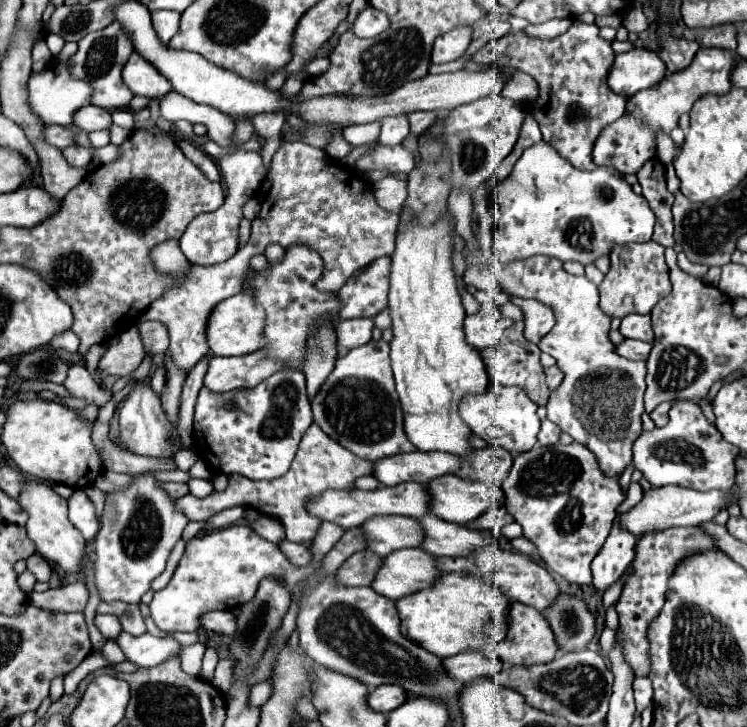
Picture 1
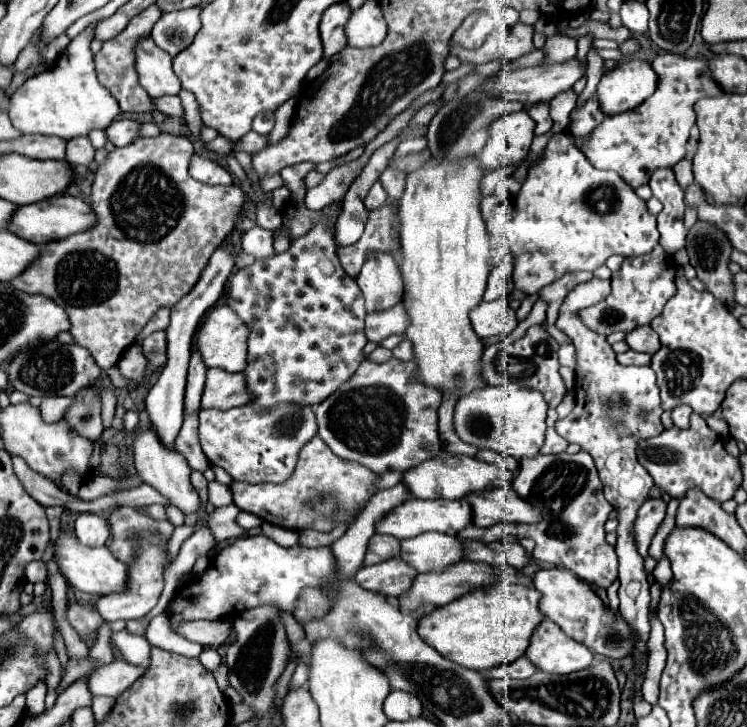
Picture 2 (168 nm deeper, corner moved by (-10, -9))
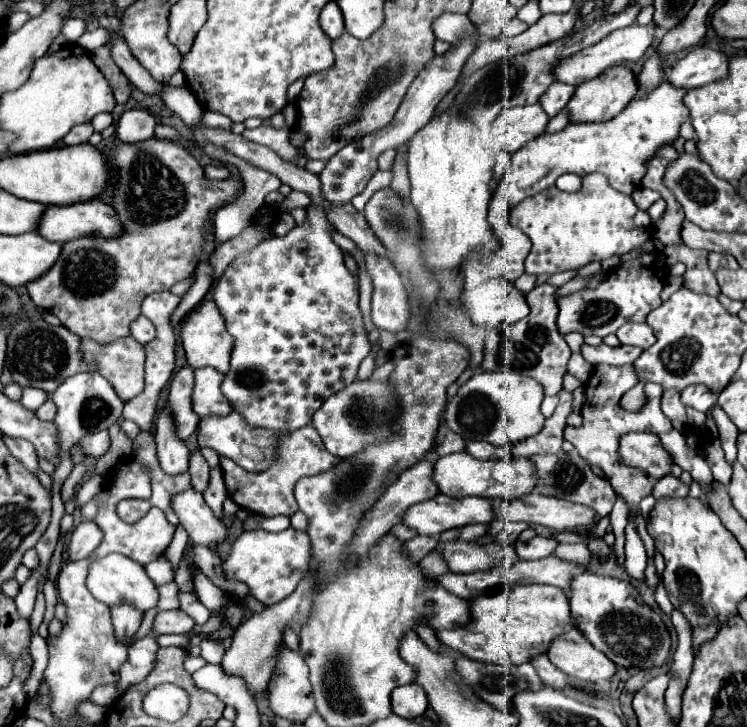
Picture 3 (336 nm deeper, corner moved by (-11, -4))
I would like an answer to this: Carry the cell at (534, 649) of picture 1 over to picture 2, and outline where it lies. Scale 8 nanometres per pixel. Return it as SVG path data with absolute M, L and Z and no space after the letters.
M545 619L531 635L531 645L525 649L525 657L541 671L567 675L585 669L593 661L591 649L567 637L559 625Z

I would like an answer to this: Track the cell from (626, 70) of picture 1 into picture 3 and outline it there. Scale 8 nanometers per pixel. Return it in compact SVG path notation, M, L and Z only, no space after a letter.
M624 64L612 66L606 72L602 72L600 76L592 78L592 80L588 80L588 82L584 82L576 88L574 96L566 104L568 122L580 124L580 122L606 122L606 120L612 120L616 114L620 114L628 106L628 102L632 98L636 98L636 92L638 92L638 86L636 86L634 72Z

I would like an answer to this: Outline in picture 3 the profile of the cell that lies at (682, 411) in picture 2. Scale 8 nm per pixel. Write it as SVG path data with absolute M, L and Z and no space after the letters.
M694 384L682 390L682 404L684 406L692 406L700 412L708 412L718 400L718 394L708 390L708 386L704 384Z

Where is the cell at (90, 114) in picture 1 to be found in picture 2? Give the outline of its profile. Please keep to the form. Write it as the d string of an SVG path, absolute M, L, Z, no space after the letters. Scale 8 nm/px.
M119 119L119 121L113 121L105 129L105 133L107 133L107 139L115 147L125 147L125 145L129 145L129 143L133 143L137 139L137 129L139 129L139 123L137 121Z

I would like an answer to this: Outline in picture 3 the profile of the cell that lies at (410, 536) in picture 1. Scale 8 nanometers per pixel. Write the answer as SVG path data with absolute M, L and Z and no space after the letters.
M438 542L438 550L448 562L450 572L480 572L500 564L512 566L518 562L514 546L476 544L476 542Z

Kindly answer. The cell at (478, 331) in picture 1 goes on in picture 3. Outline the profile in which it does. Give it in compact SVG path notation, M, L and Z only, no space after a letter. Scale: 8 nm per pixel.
M486 260L486 266L470 268L468 278L466 278L466 280L463 279L463 287L465 285L465 305L468 304L468 306L465 306L463 309L468 313L468 316L472 318L472 322L476 322L476 324L486 324L486 326L494 328L494 326L498 326L500 322L514 324L514 322L518 322L520 318L528 316L526 298L524 298L524 294L522 294L512 282L508 282L506 278L490 278L490 280L486 280L489 265L490 260Z

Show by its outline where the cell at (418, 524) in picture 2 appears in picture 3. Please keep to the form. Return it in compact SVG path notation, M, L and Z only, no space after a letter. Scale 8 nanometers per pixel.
M438 494L436 498L408 508L404 524L418 530L418 534L438 536L450 528L462 528L468 524L490 524L496 518L494 500L468 496L464 500Z

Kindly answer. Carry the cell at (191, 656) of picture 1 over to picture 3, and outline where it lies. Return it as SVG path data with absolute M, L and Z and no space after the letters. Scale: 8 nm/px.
M168 634L168 636L158 636L158 644L160 646L180 646L180 648L186 648L188 646L188 640L184 638L184 636L172 636L172 634Z

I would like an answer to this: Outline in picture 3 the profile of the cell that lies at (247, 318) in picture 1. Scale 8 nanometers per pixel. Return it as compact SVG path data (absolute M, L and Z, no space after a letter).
M204 300L200 306L196 306L182 322L180 328L180 336L182 336L182 346L186 350L186 360L192 368L204 368L204 366L212 366L218 372L226 374L230 368L230 352L232 352L232 336L228 336L224 320L220 310L216 308L216 304L212 300Z

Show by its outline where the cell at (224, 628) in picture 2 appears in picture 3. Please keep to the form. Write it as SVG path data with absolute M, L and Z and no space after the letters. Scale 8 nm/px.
M164 610L164 612L156 614L152 634L154 636L160 636L160 634L186 634L194 628L194 624L196 622L182 610Z

